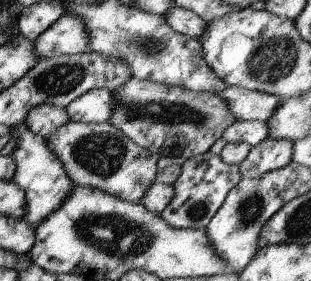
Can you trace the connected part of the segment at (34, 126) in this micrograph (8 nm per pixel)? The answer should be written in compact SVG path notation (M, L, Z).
M41 104L27 112L24 124L33 134L37 134L45 141L59 126L63 126L67 121L69 121L69 117L61 106Z

